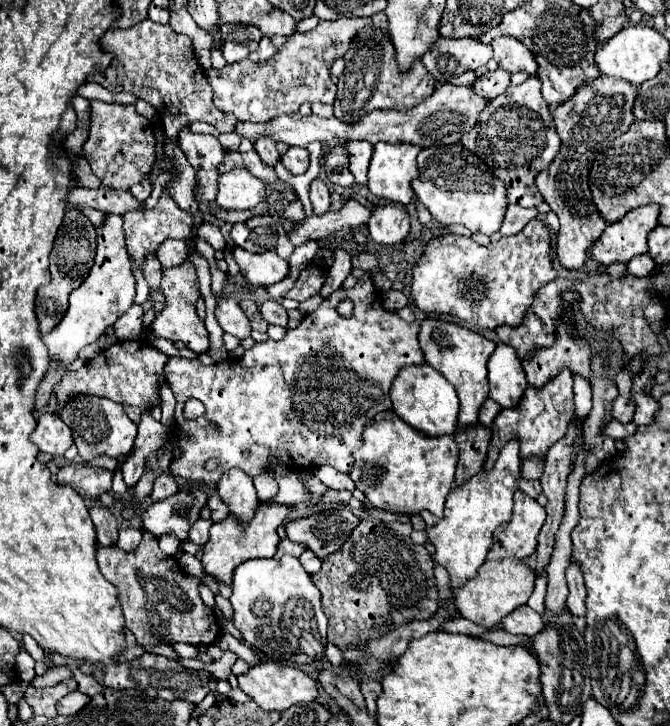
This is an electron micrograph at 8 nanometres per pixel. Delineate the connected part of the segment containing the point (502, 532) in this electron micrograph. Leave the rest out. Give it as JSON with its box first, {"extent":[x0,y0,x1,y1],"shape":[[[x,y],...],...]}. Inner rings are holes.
{"extent":[488,492,546,560],"shape":[[[524,492],[514,494],[512,520],[498,526],[494,532],[494,546],[488,552],[490,560],[526,558],[536,550],[536,538],[546,520],[546,510]]]}

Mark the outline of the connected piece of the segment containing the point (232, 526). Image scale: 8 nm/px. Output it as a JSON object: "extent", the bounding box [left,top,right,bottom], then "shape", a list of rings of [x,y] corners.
{"extent":[202,504,288,584],"shape":[[[270,504],[270,506],[258,506],[258,512],[254,514],[254,520],[250,526],[240,528],[240,524],[234,520],[234,516],[228,516],[226,520],[212,524],[210,538],[202,548],[202,566],[204,572],[212,578],[216,578],[220,584],[232,584],[232,574],[236,566],[250,558],[272,558],[276,554],[276,546],[280,542],[276,528],[288,520],[288,506],[284,504]]]}

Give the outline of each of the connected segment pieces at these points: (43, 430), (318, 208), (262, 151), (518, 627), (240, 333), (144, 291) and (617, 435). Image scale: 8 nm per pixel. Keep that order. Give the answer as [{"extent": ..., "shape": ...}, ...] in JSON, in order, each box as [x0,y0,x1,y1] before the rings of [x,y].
[{"extent":[32,412,72,456],"shape":[[[44,412],[38,416],[38,426],[32,434],[32,442],[40,452],[64,456],[64,452],[72,446],[72,432],[56,414]]]},{"extent":[310,178,330,216],"shape":[[[314,178],[310,182],[310,202],[316,216],[322,216],[330,210],[330,190],[320,178]]]},{"extent":[256,138,280,168],"shape":[[[260,138],[256,142],[256,152],[264,160],[264,164],[270,164],[270,168],[280,162],[280,154],[276,152],[276,142],[272,138]]]},{"extent":[502,604,544,636],"shape":[[[528,604],[516,608],[514,612],[510,612],[502,620],[502,626],[510,634],[526,634],[526,636],[536,636],[544,628],[540,614],[534,612]]]},{"extent":[216,298,250,338],"shape":[[[222,298],[216,304],[216,320],[222,326],[224,332],[236,336],[236,338],[248,338],[250,336],[250,320],[238,306],[236,298]]]},{"extent":[129,257,150,304],"shape":[[[129,257],[129,259],[131,262],[131,269],[136,280],[136,297],[134,299],[134,303],[143,304],[149,297],[150,289],[147,285],[147,282],[145,281],[143,274],[137,269],[135,260],[131,257]]]},{"extent":[602,420,636,440],"shape":[[[612,420],[602,431],[606,436],[613,438],[614,440],[624,439],[636,432],[636,424],[634,422],[628,422],[628,424],[622,424],[616,420]]]}]

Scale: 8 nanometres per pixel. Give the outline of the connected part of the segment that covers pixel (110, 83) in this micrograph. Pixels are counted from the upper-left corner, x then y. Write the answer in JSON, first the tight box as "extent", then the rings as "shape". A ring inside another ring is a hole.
{"extent":[90,18,236,140],"shape":[[[146,18],[132,28],[108,30],[100,38],[100,48],[112,54],[112,64],[116,68],[108,68],[112,70],[108,72],[110,76],[90,78],[90,82],[106,86],[110,92],[130,92],[136,98],[150,102],[158,112],[164,110],[164,124],[170,140],[178,140],[178,132],[196,120],[212,124],[218,132],[234,130],[236,118],[220,112],[212,102],[212,88],[194,58],[192,40],[174,32],[170,24],[156,24]],[[116,74],[126,78],[116,78]]]}

